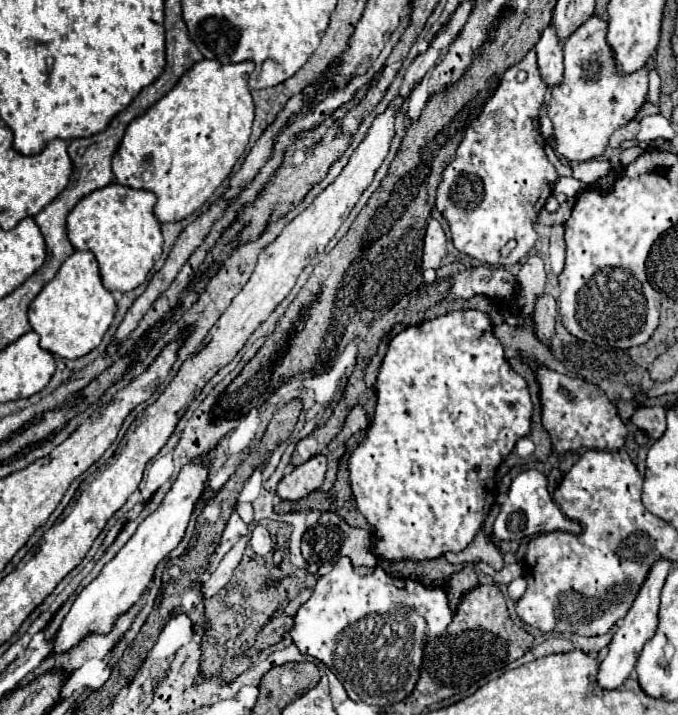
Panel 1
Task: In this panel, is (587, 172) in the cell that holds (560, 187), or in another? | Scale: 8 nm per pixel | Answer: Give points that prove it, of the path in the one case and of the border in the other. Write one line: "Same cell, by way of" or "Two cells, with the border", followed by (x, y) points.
Two cells, with the border (571, 176), (575, 179), (578, 179), (579, 181), (583, 181), (583, 183), (587, 183), (587, 185), (590, 185), (591, 187)

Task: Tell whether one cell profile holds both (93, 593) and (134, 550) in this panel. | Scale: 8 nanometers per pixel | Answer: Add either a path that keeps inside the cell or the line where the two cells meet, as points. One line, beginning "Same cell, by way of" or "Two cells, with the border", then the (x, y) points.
Same cell, by way of (119, 577)

